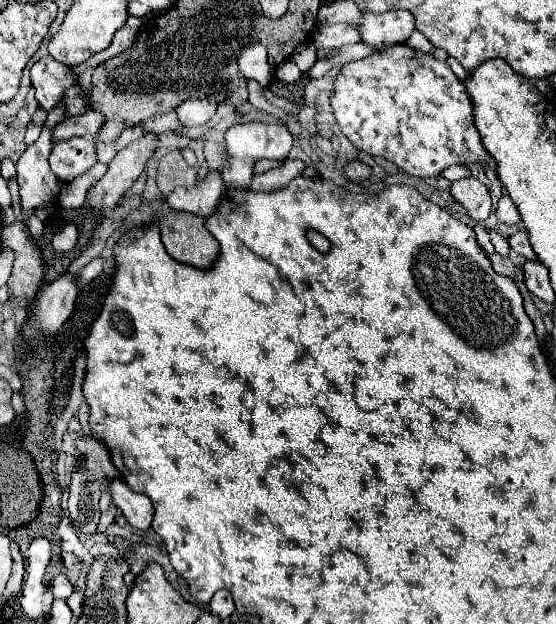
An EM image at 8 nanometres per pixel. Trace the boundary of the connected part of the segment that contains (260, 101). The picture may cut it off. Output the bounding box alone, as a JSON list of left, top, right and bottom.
[247,80,287,117]

